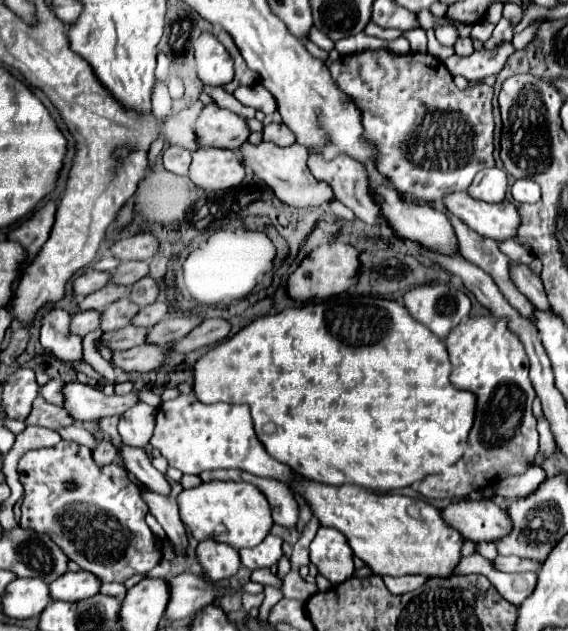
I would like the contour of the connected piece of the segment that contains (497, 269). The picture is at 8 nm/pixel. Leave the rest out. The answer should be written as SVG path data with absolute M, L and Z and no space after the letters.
M450 217L450 223L454 225L460 253L468 261L472 261L480 269L484 269L494 279L498 289L502 289L502 295L506 297L506 301L510 301L510 305L514 305L514 309L518 309L518 313L522 313L522 317L526 317L532 325L536 325L534 305L514 287L514 283L510 279L510 271L508 271L510 259L498 249L498 243L474 233L472 229L468 229L468 225L462 225L462 221L458 221L458 217Z

